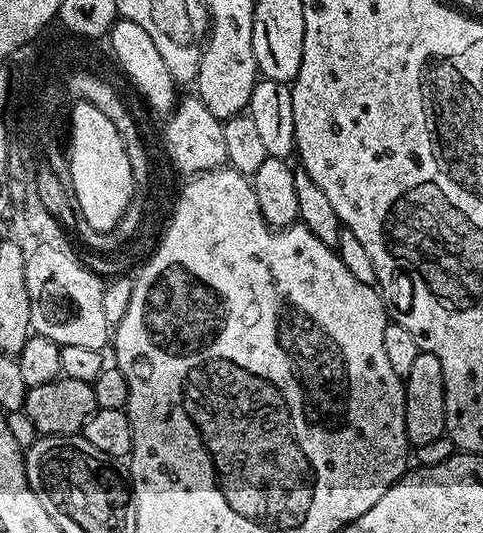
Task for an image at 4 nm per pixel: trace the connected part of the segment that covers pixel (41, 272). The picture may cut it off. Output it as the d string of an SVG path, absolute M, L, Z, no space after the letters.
M38 241L34 246L25 259L32 333L47 336L47 340L60 347L76 344L104 351L111 342L111 325L103 316L106 283L101 283L100 276L73 255L68 245L56 247L53 243Z

